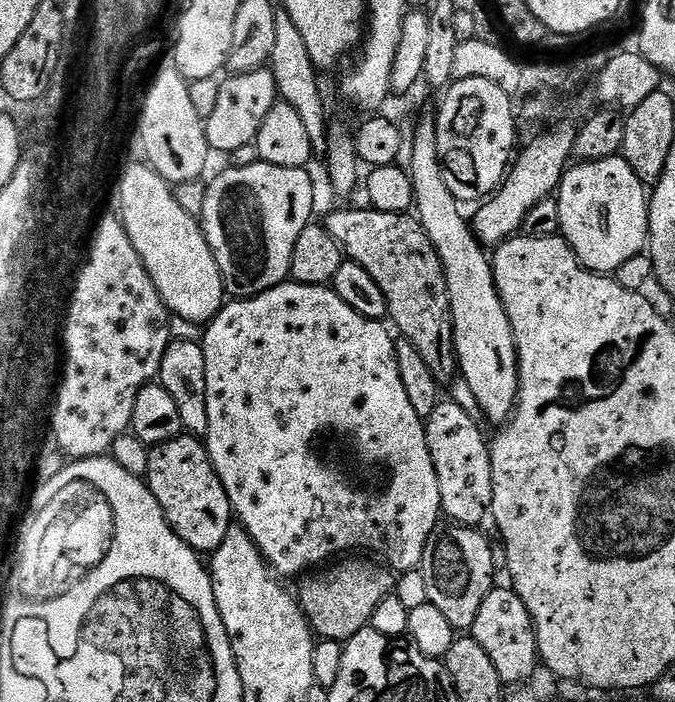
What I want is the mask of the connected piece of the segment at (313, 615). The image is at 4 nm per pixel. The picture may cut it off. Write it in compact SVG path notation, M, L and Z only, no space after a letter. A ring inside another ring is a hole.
M348 560L345 564L335 564L328 566L333 568L313 571L299 581L298 603L308 625L320 640L346 642L371 625L374 610L378 610L378 602L382 602L382 598L393 591L394 576L391 571L383 567L375 568L364 560Z

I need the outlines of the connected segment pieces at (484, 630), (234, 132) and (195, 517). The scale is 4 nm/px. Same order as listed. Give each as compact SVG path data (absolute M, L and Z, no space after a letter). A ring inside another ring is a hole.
M493 587L490 594L486 594L486 602L482 602L482 610L478 610L478 618L474 618L474 626L470 629L472 639L486 650L490 662L494 662L494 670L498 670L498 678L506 686L520 686L530 679L538 670L538 653L536 650L536 627L532 624L530 610L522 602L520 595L512 591L511 587Z
M265 66L253 72L237 72L229 75L218 90L218 103L210 118L204 121L204 133L213 153L230 154L242 146L253 143L262 128L262 121L278 102L278 86L271 67Z
M182 434L170 442L155 445L150 451L150 470L146 477L148 489L158 498L158 506L162 506L168 525L198 554L211 554L218 546L222 546L222 538L226 538L229 528L234 524L234 513L230 506L230 498L214 470L212 460L203 439L191 434Z

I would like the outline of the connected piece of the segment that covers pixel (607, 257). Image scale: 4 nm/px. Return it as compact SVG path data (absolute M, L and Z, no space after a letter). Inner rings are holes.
M623 155L602 158L598 162L576 162L560 179L558 214L560 235L572 247L582 267L601 274L616 274L624 262L641 255L648 247L649 189L634 174Z

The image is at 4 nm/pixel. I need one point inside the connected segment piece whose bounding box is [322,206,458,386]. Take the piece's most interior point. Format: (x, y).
(392, 247)

